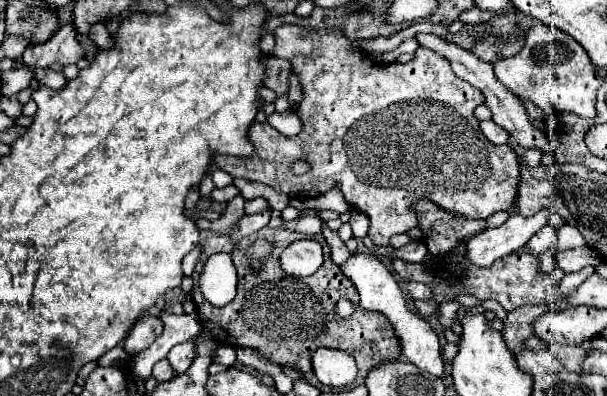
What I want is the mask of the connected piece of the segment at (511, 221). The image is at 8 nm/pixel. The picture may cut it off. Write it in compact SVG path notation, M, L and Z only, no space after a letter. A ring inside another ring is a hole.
M540 210L538 214L526 218L520 214L512 214L502 226L486 228L480 234L468 240L468 258L476 266L490 268L494 260L516 252L526 246L526 242L548 224L550 210Z

